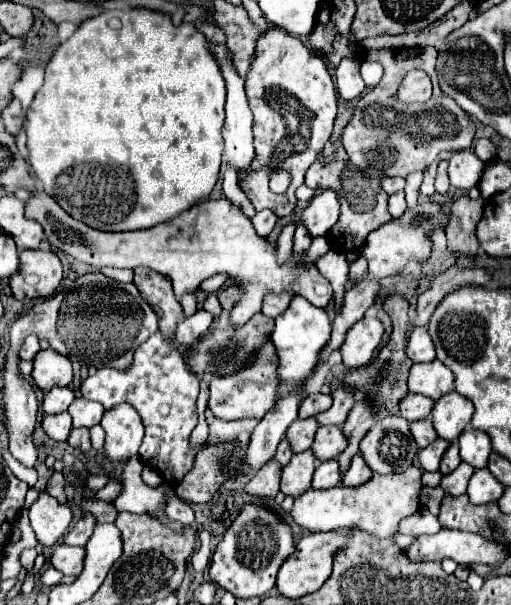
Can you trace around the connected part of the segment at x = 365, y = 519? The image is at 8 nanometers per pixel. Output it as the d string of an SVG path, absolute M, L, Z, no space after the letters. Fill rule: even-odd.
M412 466L406 472L396 476L374 474L366 484L358 488L338 486L328 490L314 490L310 488L302 496L294 500L290 510L292 520L310 532L330 532L342 528L364 528L364 532L372 532L374 536L388 538L398 532L398 524L402 518L420 510L420 488L422 488L422 472L420 468Z

